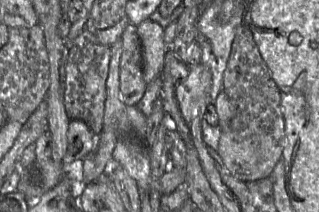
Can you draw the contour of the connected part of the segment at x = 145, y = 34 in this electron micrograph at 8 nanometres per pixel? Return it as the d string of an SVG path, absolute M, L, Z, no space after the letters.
M150 19L136 27L143 50L143 78L148 84L161 76L163 71L165 54L168 49L164 41L165 28Z

